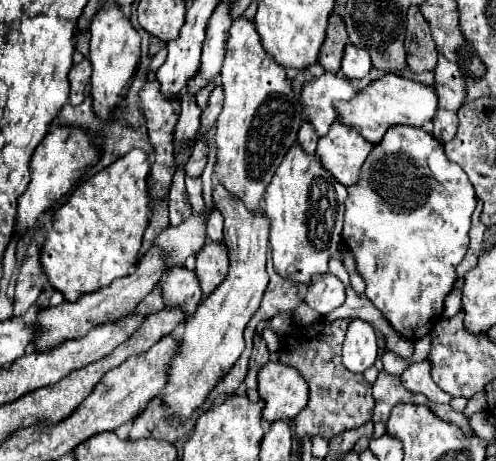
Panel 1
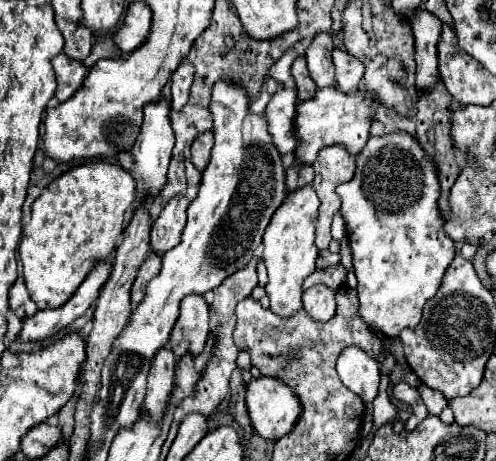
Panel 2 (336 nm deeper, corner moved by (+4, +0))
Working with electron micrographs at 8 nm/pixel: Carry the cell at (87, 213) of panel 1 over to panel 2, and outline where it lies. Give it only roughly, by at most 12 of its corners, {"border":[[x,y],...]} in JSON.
{"border":[[72,167],[18,245],[38,309],[64,305],[120,243],[136,183]]}

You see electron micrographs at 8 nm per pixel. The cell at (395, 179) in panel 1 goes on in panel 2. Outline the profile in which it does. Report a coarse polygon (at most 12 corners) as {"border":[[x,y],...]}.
{"border":[[370,137],[342,199],[360,317],[416,327],[454,259],[432,161]]}

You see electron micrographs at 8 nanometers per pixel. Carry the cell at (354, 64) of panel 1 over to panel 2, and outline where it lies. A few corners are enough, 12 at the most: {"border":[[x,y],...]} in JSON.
{"border":[[334,49],[338,89],[358,91],[364,65],[350,53]]}

